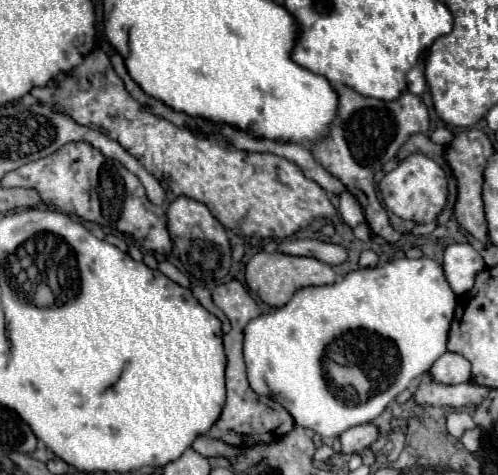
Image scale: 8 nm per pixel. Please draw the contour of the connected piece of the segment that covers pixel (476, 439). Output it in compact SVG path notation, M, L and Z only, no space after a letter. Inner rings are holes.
M479 428L468 430L464 433L461 438L462 444L464 447L471 452L472 454L476 455L481 446L481 437L482 437L482 430Z

